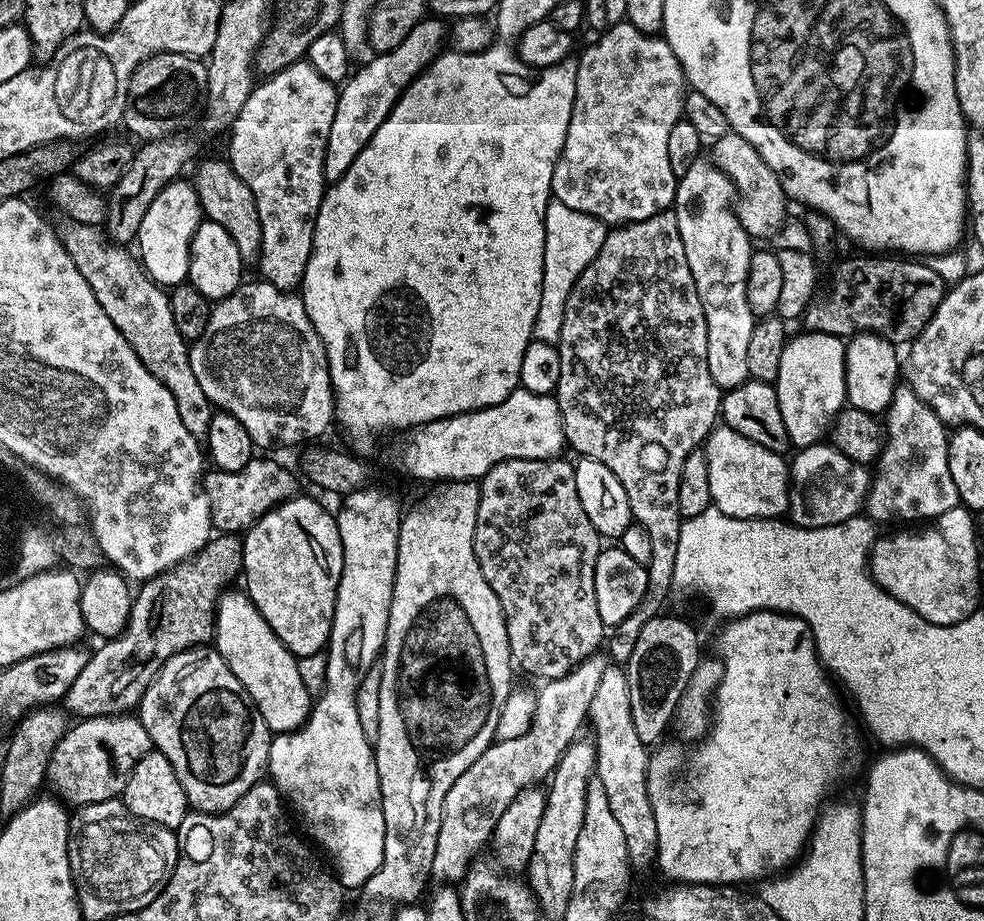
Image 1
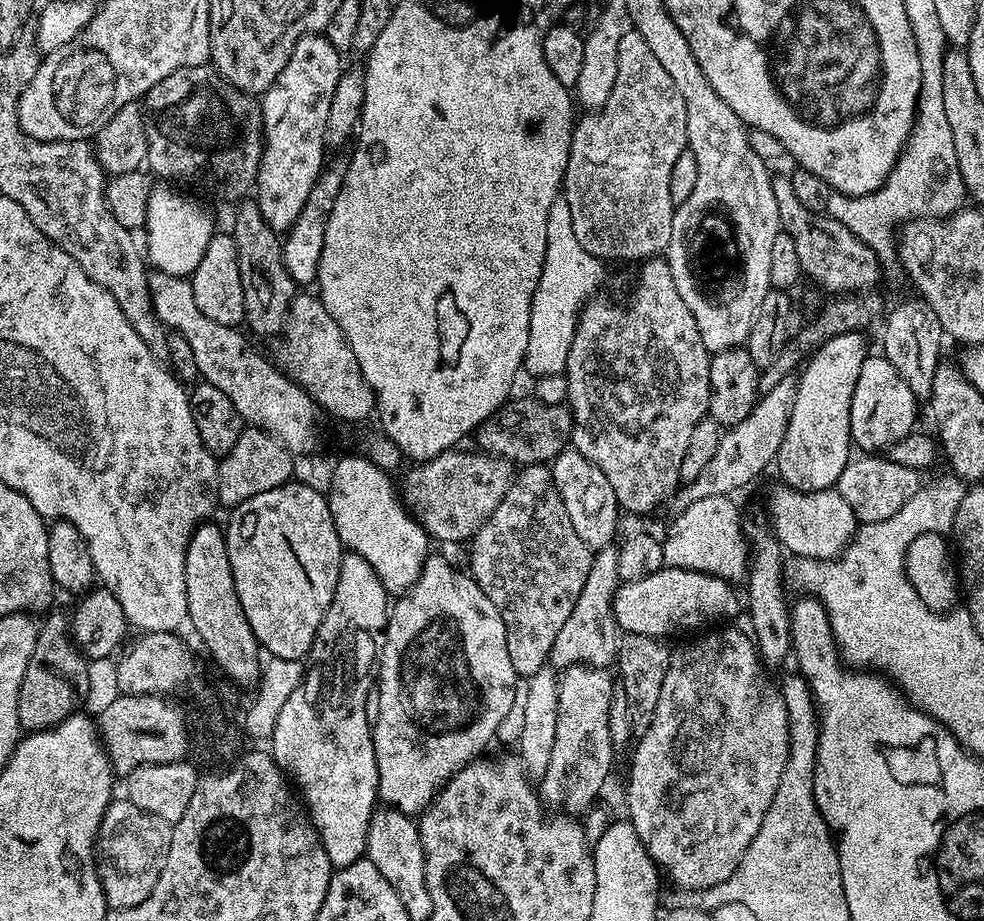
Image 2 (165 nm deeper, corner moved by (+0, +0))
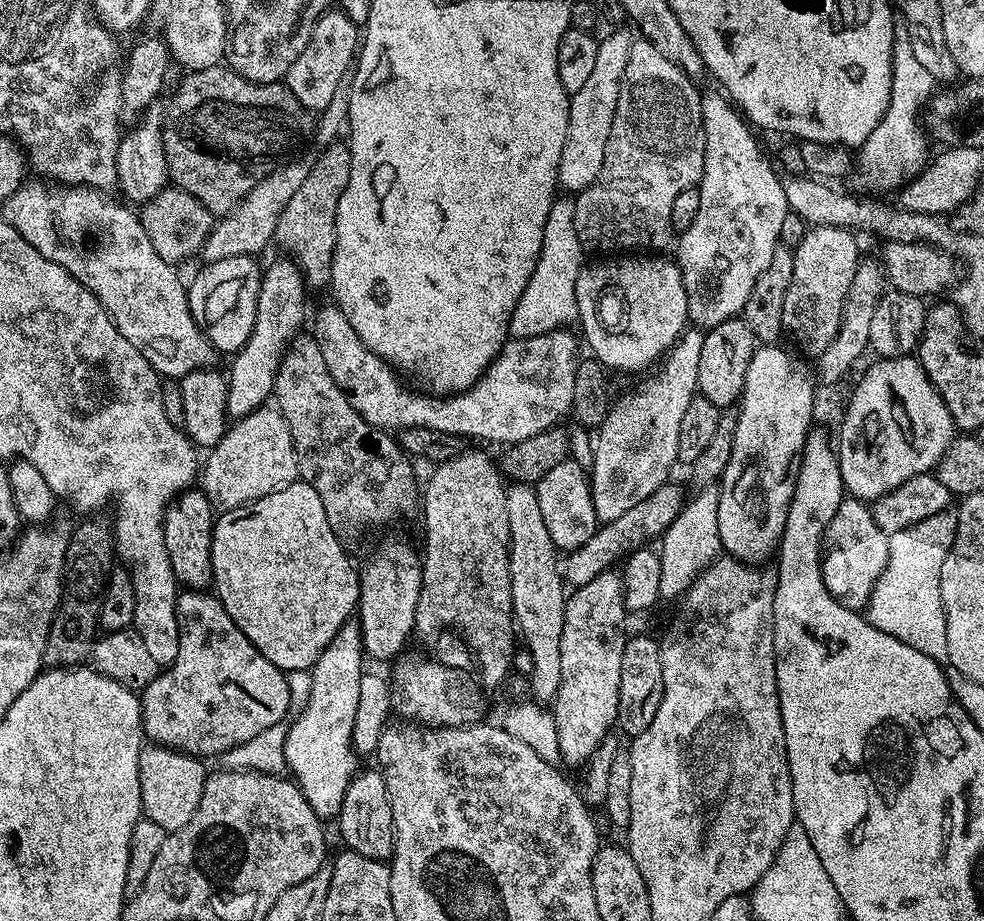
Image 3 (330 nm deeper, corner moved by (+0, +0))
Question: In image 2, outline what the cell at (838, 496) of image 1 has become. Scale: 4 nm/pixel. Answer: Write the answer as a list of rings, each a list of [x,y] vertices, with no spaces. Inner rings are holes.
[[[860,454],[849,459],[842,470],[835,489],[846,498],[850,510],[854,510],[860,524],[882,522],[890,518],[890,514],[898,514],[914,494],[922,487],[921,473],[914,468],[898,466],[898,462],[890,462],[880,454]]]

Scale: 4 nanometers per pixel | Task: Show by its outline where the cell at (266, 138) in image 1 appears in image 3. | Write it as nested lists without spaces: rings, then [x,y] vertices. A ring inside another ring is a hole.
[[[339,10],[323,12],[310,34],[310,42],[306,42],[306,50],[294,58],[294,66],[290,66],[286,77],[288,89],[309,110],[322,110],[330,106],[330,98],[334,90],[338,90],[338,82],[349,75],[354,64],[354,57],[362,43],[361,29],[346,14]]]

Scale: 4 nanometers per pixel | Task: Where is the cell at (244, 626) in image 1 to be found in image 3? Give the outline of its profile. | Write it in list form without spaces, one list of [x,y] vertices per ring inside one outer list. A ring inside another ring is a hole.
[[[200,490],[180,493],[164,512],[164,541],[170,566],[176,575],[177,585],[188,590],[204,590],[212,582],[212,526],[214,511]]]

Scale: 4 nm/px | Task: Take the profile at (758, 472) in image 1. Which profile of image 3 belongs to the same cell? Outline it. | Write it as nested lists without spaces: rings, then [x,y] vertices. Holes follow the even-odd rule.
[[[846,498],[838,506],[838,514],[834,514],[834,518],[824,529],[822,544],[826,551],[822,556],[822,567],[825,586],[830,590],[832,597],[842,606],[857,610],[867,609],[870,594],[874,590],[882,570],[886,570],[888,538],[889,533],[882,531],[878,526],[878,522],[874,522],[871,507],[865,501],[859,498]]]

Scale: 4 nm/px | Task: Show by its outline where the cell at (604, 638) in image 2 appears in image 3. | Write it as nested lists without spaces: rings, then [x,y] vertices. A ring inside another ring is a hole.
[[[692,326],[689,327],[687,330],[681,332],[679,340],[676,341],[675,344],[672,345],[671,348],[668,349],[666,353],[666,357],[663,359],[662,365],[664,364],[664,369],[661,370],[660,376],[656,376],[653,378],[653,380],[648,380],[645,382],[644,385],[641,386],[641,388],[636,388],[633,390],[633,392],[628,392],[625,394],[624,397],[621,398],[620,401],[618,399],[609,407],[608,412],[605,414],[605,418],[603,422],[601,422],[600,426],[595,429],[594,432],[594,443],[593,443],[593,466],[590,471],[590,487],[592,490],[592,505],[594,506],[594,514],[596,515],[597,521],[599,521],[600,524],[609,524],[610,522],[614,522],[614,518],[618,518],[622,514],[626,514],[626,510],[630,510],[633,506],[638,506],[642,502],[646,502],[646,498],[650,494],[654,494],[654,490],[658,490],[658,486],[662,486],[663,484],[669,483],[670,477],[668,476],[672,472],[672,467],[677,467],[678,464],[678,429],[680,428],[680,425],[682,423],[682,413],[686,411],[686,406],[690,406],[690,402],[693,400],[694,397],[698,394],[698,389],[696,386],[696,383],[698,382],[698,361],[700,359],[700,356],[702,354],[702,342],[704,341],[704,332],[701,331],[701,329]]]

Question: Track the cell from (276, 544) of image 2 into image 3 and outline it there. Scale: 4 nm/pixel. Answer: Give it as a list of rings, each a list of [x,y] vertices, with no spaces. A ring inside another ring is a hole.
[[[303,482],[287,485],[276,492],[252,500],[248,504],[240,505],[236,509],[221,512],[215,517],[212,526],[212,549],[210,550],[210,558],[212,559],[211,587],[214,589],[214,594],[222,602],[226,614],[230,614],[230,618],[234,618],[238,630],[242,630],[242,634],[246,634],[246,638],[250,638],[252,645],[263,656],[270,658],[270,662],[274,662],[274,666],[278,666],[286,674],[293,674],[292,672],[307,673],[312,669],[318,662],[322,650],[326,650],[326,646],[330,646],[334,634],[338,634],[342,625],[349,623],[357,611],[360,596],[360,572],[357,565],[352,565],[347,550],[340,544],[343,544],[341,537],[337,536],[336,531],[330,526],[328,515],[322,506],[322,498],[318,498],[318,490],[314,490],[314,486]]]

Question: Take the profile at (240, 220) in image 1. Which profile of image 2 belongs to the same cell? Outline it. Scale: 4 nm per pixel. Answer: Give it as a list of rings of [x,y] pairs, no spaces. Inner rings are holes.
[[[255,199],[239,201],[236,212],[236,249],[240,252],[240,273],[242,274],[243,323],[256,336],[279,337],[288,319],[288,308],[298,294],[298,286],[290,278],[284,262],[284,249],[278,234],[262,218]]]

